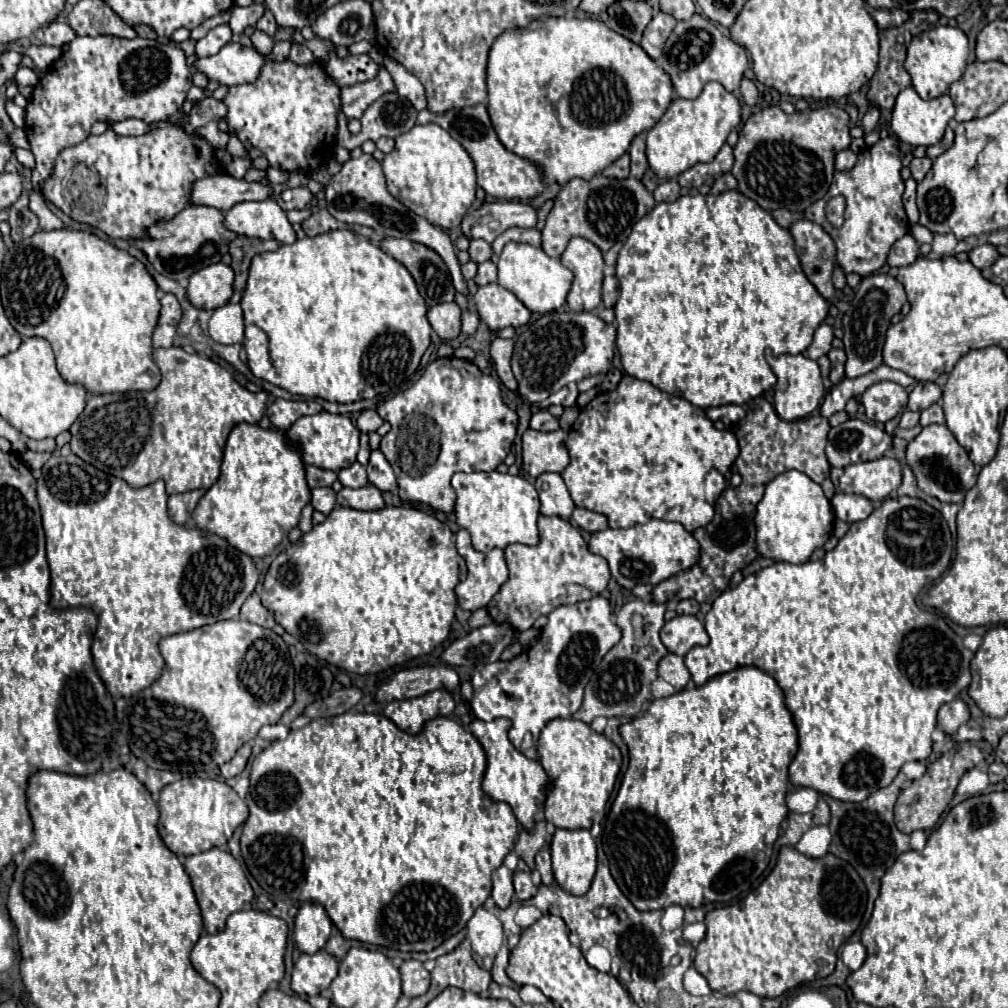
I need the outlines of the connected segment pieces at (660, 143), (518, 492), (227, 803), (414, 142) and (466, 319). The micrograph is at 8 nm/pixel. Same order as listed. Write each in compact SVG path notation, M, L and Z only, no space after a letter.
M708 82L702 94L694 100L676 98L658 120L658 124L646 132L646 156L650 170L670 180L692 168L698 162L712 162L720 146L726 142L730 130L740 124L740 102L732 92L726 92L722 84Z
M470 472L454 474L452 488L456 492L456 522L460 528L466 528L472 536L472 546L478 552L490 552L492 548L506 548L508 544L520 542L534 546L538 544L538 510L540 500L536 488L522 476L492 472Z
M182 778L166 784L160 792L158 810L158 832L176 856L200 854L214 846L226 848L232 832L248 818L246 802L226 782L210 778Z
M438 124L414 126L396 138L396 146L382 160L388 192L406 208L440 228L456 228L476 198L476 172L468 152Z
M464 310L464 312L462 312L462 334L466 334L466 336L474 334L474 332L476 332L476 328L478 328L478 324L480 324L478 314L468 312L468 310Z

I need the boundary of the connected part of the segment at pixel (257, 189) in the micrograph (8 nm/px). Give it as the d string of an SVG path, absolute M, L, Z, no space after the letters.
M216 174L200 178L192 184L192 192L188 194L190 204L212 206L218 210L230 210L238 202L246 200L266 200L272 196L270 186L262 186L258 182L244 182L228 174Z

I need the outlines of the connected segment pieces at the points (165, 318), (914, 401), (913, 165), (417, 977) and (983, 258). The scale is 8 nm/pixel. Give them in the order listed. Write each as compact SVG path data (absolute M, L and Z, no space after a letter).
M164 294L162 300L160 300L160 304L162 304L160 324L174 324L174 326L176 326L176 324L180 322L180 316L182 316L182 308L180 308L176 296Z
M918 382L910 392L908 410L924 410L934 402L940 402L942 388L936 382Z
M926 156L924 158L912 158L912 162L910 162L910 172L912 172L912 178L916 182L920 182L930 168L932 168L932 160Z
M404 960L400 966L400 976L402 976L402 994L408 998L424 994L430 986L430 972L420 960Z
M982 244L982 246L976 246L974 250L970 250L968 258L976 268L984 268L984 266L990 268L998 260L998 250L992 244Z

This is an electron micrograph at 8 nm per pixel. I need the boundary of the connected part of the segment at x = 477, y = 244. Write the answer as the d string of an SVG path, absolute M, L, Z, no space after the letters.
M470 240L468 254L470 254L470 260L472 260L472 262L480 264L480 262L490 260L490 256L492 256L492 248L490 248L490 244L484 242L484 240Z

